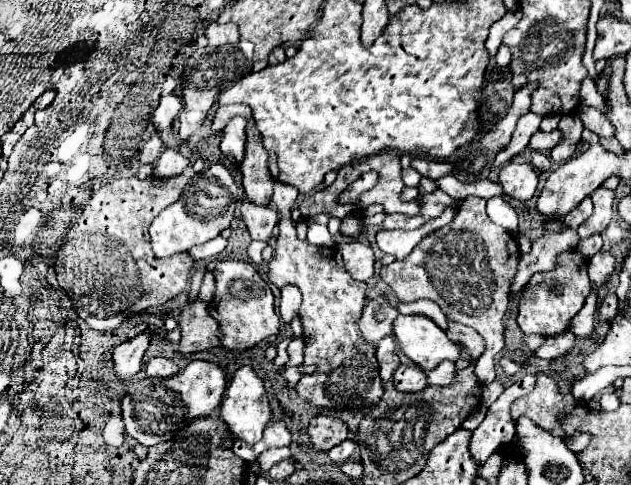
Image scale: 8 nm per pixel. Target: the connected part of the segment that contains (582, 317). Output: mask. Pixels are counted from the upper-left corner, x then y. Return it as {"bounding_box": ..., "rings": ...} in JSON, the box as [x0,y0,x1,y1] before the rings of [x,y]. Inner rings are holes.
{"bounding_box":[570,289,598,337],"rings":[[[594,289],[594,291],[590,291],[582,311],[572,319],[570,329],[576,333],[576,337],[586,337],[586,335],[594,333],[594,315],[596,315],[596,309],[598,309],[598,295],[596,295],[596,289]]]}

